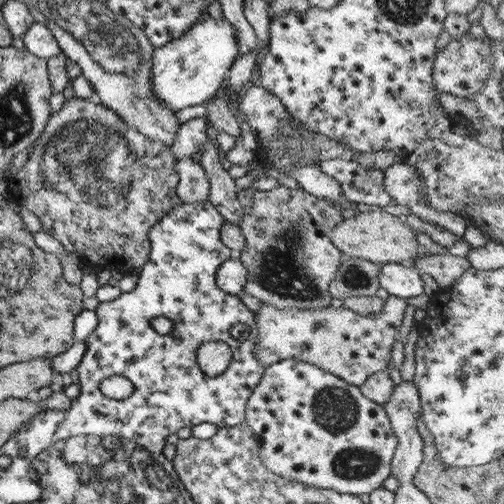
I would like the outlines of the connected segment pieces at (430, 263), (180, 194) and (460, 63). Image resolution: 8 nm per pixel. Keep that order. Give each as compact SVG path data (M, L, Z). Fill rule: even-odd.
M449 252L441 255L423 255L415 259L415 265L419 267L420 273L429 274L439 288L450 287L463 271L470 267L467 257L458 257Z
M197 156L174 158L177 184L175 195L183 203L203 202L208 198L209 181L197 162Z
M466 33L451 39L433 59L432 78L437 91L463 98L479 91L491 72L491 52L491 39L486 36L478 39Z

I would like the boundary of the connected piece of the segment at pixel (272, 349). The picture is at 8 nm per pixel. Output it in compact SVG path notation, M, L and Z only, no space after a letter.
M389 295L377 313L369 315L359 315L342 306L334 308L331 305L315 309L279 309L267 303L260 303L257 311L254 312L255 324L257 326L257 338L254 358L262 364L263 368L273 365L284 359L304 361L312 366L317 366L320 370L333 374L343 382L347 382L355 387L359 387L365 380L377 372L386 370L391 348L393 348L393 338L398 334L401 326L403 310L407 308L404 298Z

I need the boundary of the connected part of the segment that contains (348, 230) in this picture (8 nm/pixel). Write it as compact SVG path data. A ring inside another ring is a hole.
M379 209L369 210L337 223L331 229L331 243L341 251L342 256L357 257L373 263L399 263L407 258L414 259L417 254L417 235L409 225L402 222L397 216L383 214Z

